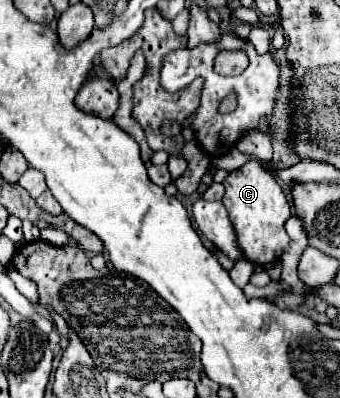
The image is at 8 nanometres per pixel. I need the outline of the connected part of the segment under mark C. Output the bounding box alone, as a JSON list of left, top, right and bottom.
[222,161,290,267]

